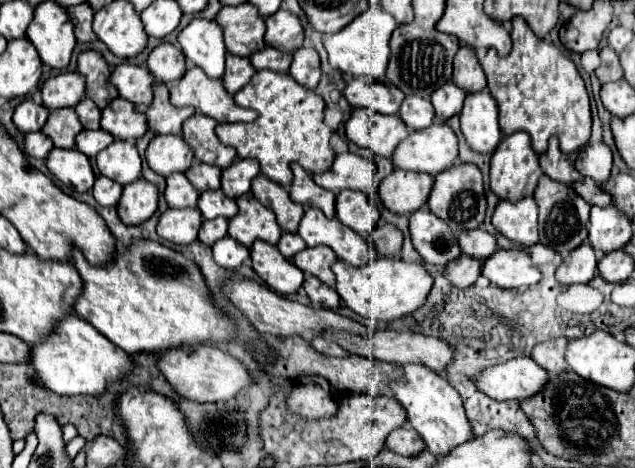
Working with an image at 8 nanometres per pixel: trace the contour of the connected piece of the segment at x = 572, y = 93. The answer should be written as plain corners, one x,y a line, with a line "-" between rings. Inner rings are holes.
512,18
512,52
506,58
498,58
494,50
488,50
480,60
486,76
488,90
500,108
500,130
514,134
524,130
532,138
536,154
546,152
548,138
556,136
564,154
584,148
590,140
590,100
574,62
564,56
560,48
546,42
528,28
524,18

